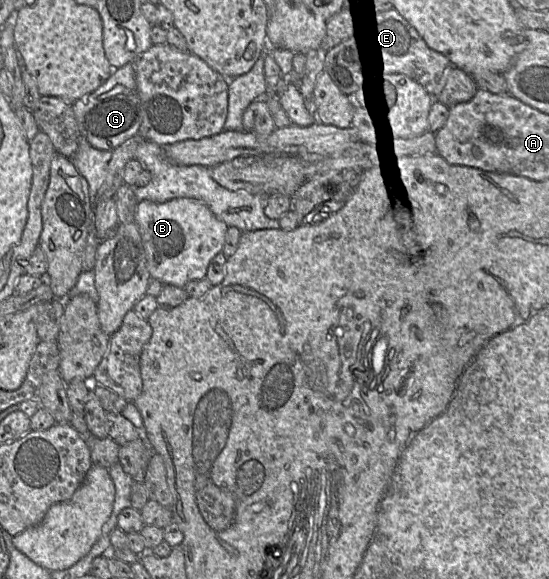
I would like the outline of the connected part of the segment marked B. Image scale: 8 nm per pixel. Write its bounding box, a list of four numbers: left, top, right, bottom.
[134,198,228,289]

